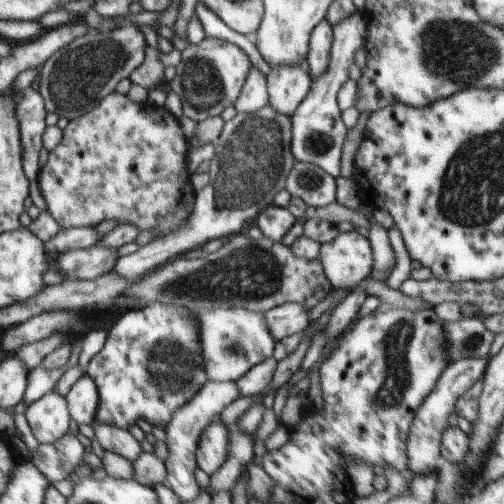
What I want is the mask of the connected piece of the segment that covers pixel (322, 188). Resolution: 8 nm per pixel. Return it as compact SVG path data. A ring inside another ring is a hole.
M296 161L288 175L285 189L299 196L307 206L328 206L336 201L336 181L314 163Z

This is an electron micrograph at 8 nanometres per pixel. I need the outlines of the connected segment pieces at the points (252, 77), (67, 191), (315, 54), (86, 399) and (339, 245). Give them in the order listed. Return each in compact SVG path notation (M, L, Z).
M253 66L234 106L239 115L252 115L269 104L267 78Z
M114 91L105 96L94 110L90 110L90 112L72 119L63 130L60 144L49 152L47 163L39 172L39 178L37 179L47 202L47 210L60 225L60 228L64 230L74 227L95 227L102 221L116 221L118 224L136 225L140 231L156 230L157 238L160 238L177 231L182 225L185 225L194 208L196 190L193 188L190 180L191 176L186 168L186 154L190 144L188 144L187 138L183 133L178 115L175 107L172 105L169 107L159 107L147 102L138 103L130 100L128 95Z
M324 19L314 27L309 42L309 55L307 56L306 67L312 80L322 76L328 70L332 43L333 28Z
M86 372L74 383L65 396L72 420L78 425L94 425L99 394L96 383Z
M356 231L340 233L333 241L321 244L318 259L333 289L344 291L368 278L374 262L369 238Z

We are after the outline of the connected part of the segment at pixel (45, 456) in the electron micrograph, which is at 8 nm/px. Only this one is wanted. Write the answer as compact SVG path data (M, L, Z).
M66 433L55 443L38 446L30 457L40 472L49 480L50 484L68 479L71 472L79 466L81 446L75 434Z

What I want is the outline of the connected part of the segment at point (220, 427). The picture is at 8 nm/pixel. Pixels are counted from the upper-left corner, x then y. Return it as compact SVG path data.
M214 420L201 432L196 451L197 464L209 476L226 462L229 432L220 420Z

